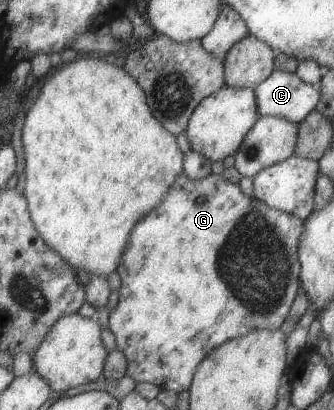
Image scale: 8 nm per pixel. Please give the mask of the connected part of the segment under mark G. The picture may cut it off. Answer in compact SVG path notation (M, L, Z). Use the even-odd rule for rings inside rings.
M181 173L171 184L162 200L143 217L140 217L131 228L127 245L119 258L116 267L120 277L118 302L115 308L108 313L108 329L113 333L116 348L123 353L126 359L126 375L135 382L149 382L160 390L182 392L190 388L193 372L197 364L218 345L230 339L247 335L253 330L274 330L287 317L292 301L300 290L298 260L299 238L304 230L304 223L290 213L270 208L255 198L248 198L239 190L237 184L224 181L221 175L209 174L200 180L190 180Z

